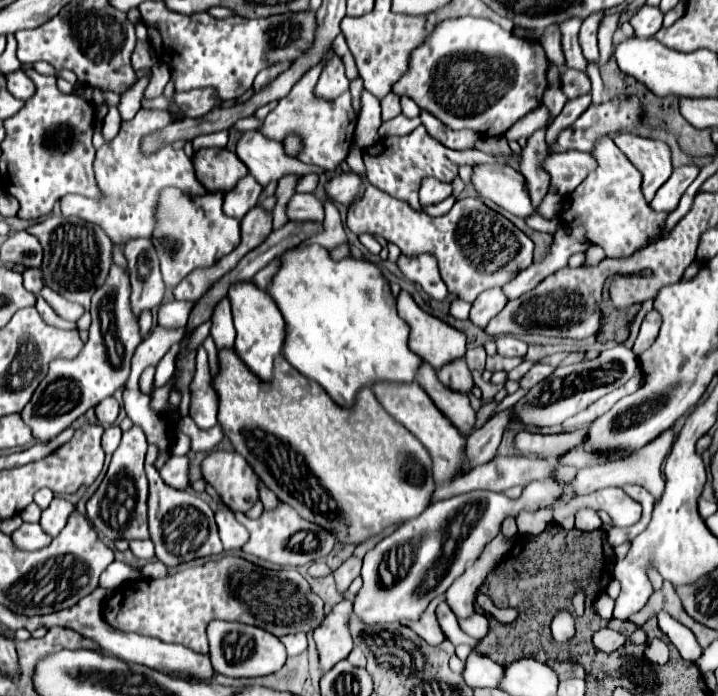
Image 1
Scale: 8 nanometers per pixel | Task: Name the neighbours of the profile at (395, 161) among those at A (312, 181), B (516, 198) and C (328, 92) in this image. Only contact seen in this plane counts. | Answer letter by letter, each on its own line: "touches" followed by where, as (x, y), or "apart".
A: apart
B: touches (489, 163)
C: apart

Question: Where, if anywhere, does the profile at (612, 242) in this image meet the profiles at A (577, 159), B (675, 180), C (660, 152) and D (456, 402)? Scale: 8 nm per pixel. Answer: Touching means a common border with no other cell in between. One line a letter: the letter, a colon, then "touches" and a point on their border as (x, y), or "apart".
A: touches (586, 176)
B: touches (656, 211)
C: touches (633, 164)
D: apart

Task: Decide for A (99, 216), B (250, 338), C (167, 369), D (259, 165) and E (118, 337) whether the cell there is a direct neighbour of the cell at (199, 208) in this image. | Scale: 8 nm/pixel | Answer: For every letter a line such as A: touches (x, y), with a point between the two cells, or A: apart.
A: touches (158, 202)
B: apart
C: apart
D: apart
E: apart

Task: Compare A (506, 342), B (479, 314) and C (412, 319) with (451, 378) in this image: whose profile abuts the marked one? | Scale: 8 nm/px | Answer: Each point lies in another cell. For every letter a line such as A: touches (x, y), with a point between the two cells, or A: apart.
A: apart
B: apart
C: touches (449, 363)

